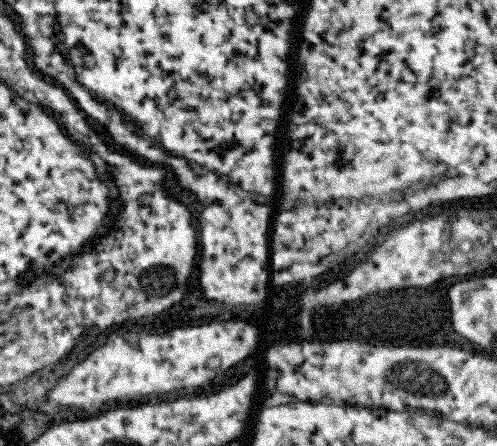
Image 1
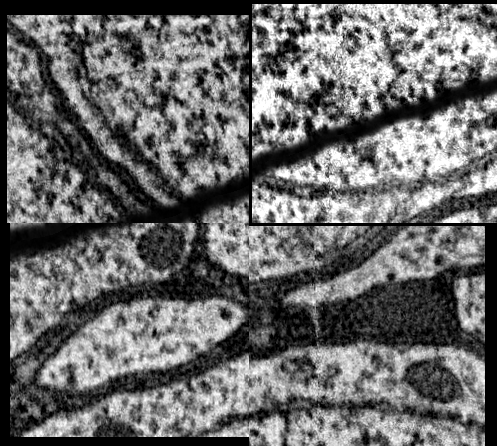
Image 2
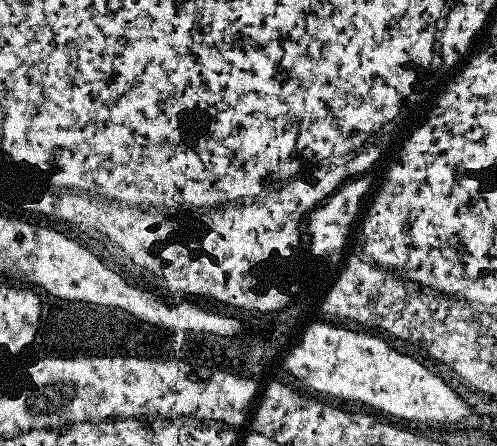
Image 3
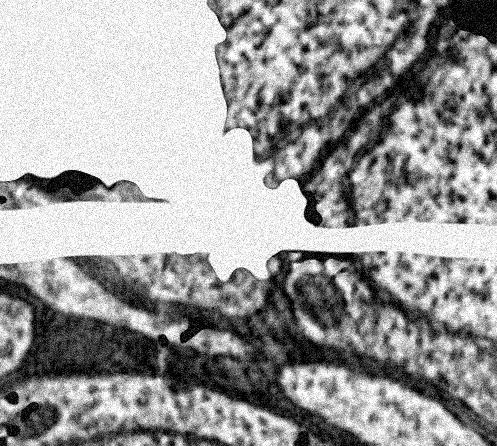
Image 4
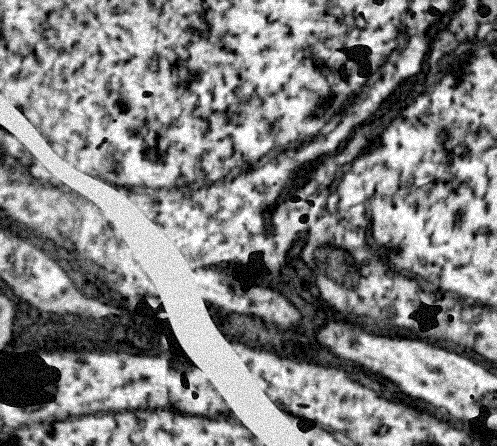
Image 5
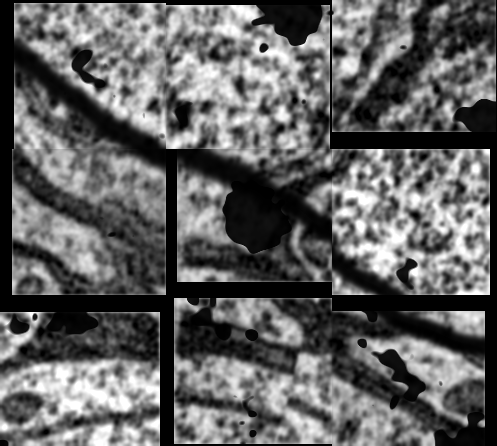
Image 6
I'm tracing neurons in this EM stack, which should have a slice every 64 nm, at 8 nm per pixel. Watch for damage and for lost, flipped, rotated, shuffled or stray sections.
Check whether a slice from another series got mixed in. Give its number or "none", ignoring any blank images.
none

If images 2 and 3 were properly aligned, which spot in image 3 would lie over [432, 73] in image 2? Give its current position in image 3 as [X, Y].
[81, 51]

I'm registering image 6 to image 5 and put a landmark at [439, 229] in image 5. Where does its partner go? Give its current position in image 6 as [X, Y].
[402, 247]

